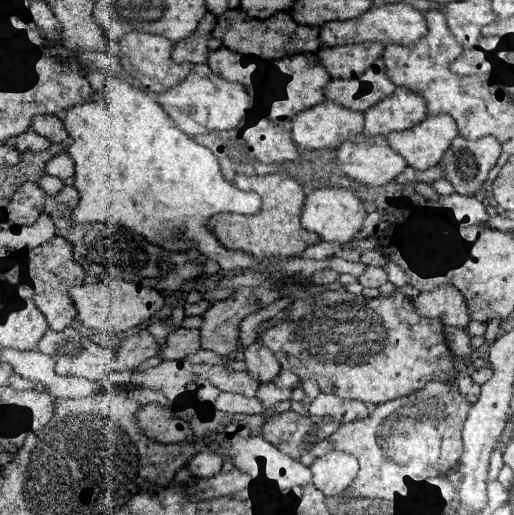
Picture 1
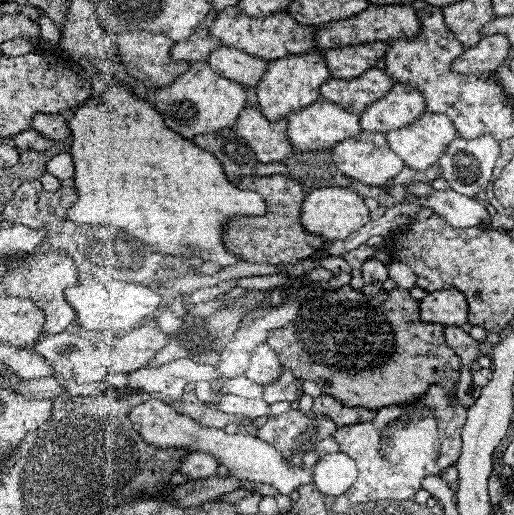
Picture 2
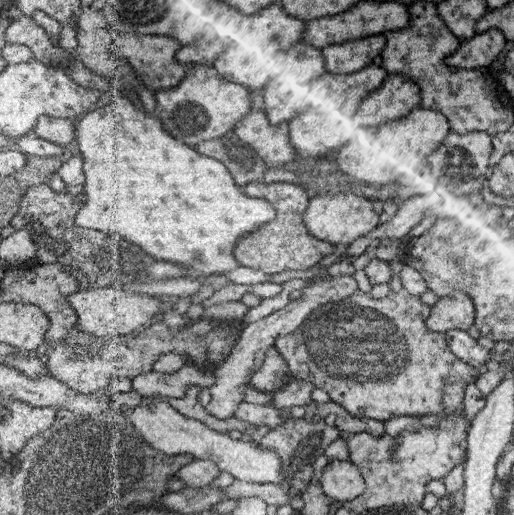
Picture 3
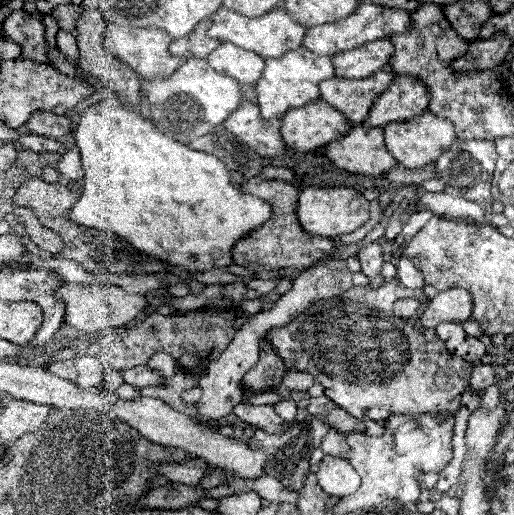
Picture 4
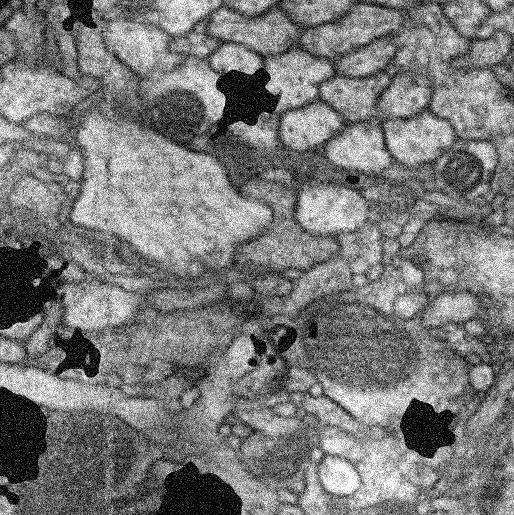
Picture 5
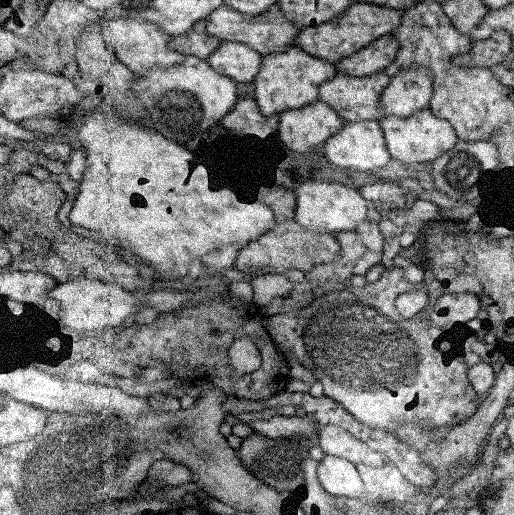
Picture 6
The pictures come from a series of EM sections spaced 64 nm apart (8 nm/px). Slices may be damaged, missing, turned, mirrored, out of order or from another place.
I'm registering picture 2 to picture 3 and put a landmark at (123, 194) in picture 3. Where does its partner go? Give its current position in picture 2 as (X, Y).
(117, 189)

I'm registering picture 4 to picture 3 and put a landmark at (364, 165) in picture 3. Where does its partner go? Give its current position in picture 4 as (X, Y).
(356, 162)

